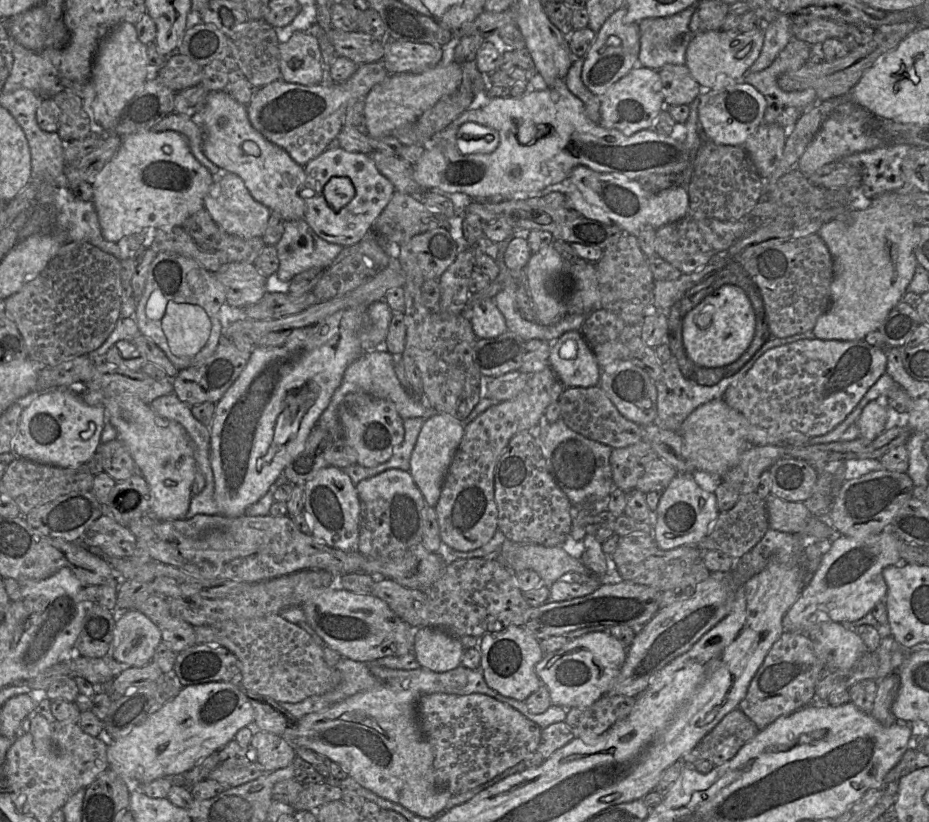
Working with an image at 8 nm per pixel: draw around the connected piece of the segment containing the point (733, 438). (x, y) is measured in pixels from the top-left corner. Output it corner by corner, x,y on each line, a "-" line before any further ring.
721,399
707,402
695,409
682,423
680,435
683,440
682,453
693,470
707,472
721,478
739,461
747,444
747,419

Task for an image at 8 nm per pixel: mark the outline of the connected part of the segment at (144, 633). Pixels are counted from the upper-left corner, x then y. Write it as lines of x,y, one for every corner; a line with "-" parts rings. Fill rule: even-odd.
138,610
119,612
110,656
123,667
144,667
162,642
159,627

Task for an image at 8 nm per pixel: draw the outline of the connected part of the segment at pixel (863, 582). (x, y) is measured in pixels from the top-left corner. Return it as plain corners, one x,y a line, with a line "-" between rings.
889,529
863,538
851,538
837,534
828,551
822,556
820,565
809,583
803,588
795,603
782,619
784,632
805,633
822,621
822,617
836,623
854,622
871,612
874,606
885,599
887,584
882,571
890,565
902,563
898,543
899,538

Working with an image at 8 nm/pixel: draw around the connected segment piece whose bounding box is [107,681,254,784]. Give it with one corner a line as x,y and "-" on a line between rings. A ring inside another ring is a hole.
220,681
185,686
128,735
109,741
109,769
125,782
137,784
182,774
234,740
235,734
253,720
254,709
238,685

